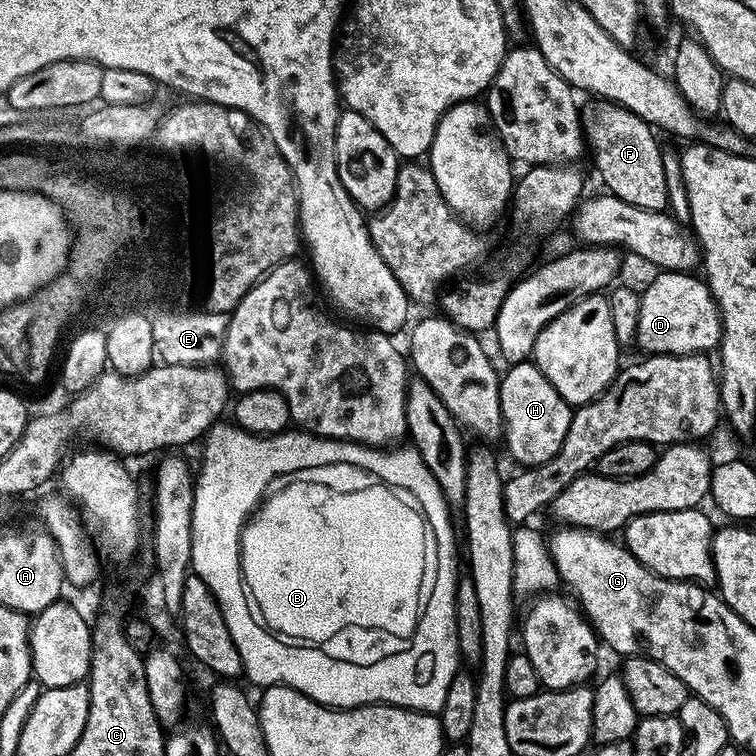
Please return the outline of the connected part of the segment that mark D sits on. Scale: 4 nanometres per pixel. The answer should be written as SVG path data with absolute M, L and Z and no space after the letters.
M660 270L648 284L648 289L640 292L640 309L636 323L635 343L641 344L648 354L667 354L670 356L689 356L692 352L708 354L720 343L720 311L707 283L699 275L687 272Z

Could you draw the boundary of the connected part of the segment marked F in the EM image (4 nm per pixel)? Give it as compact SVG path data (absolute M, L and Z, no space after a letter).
M596 98L591 102L593 104L583 105L582 108L582 131L590 156L592 152L592 160L596 163L596 172L608 187L605 189L611 195L622 198L622 202L630 202L630 206L651 212L665 211L668 199L664 154L652 125L610 100Z

